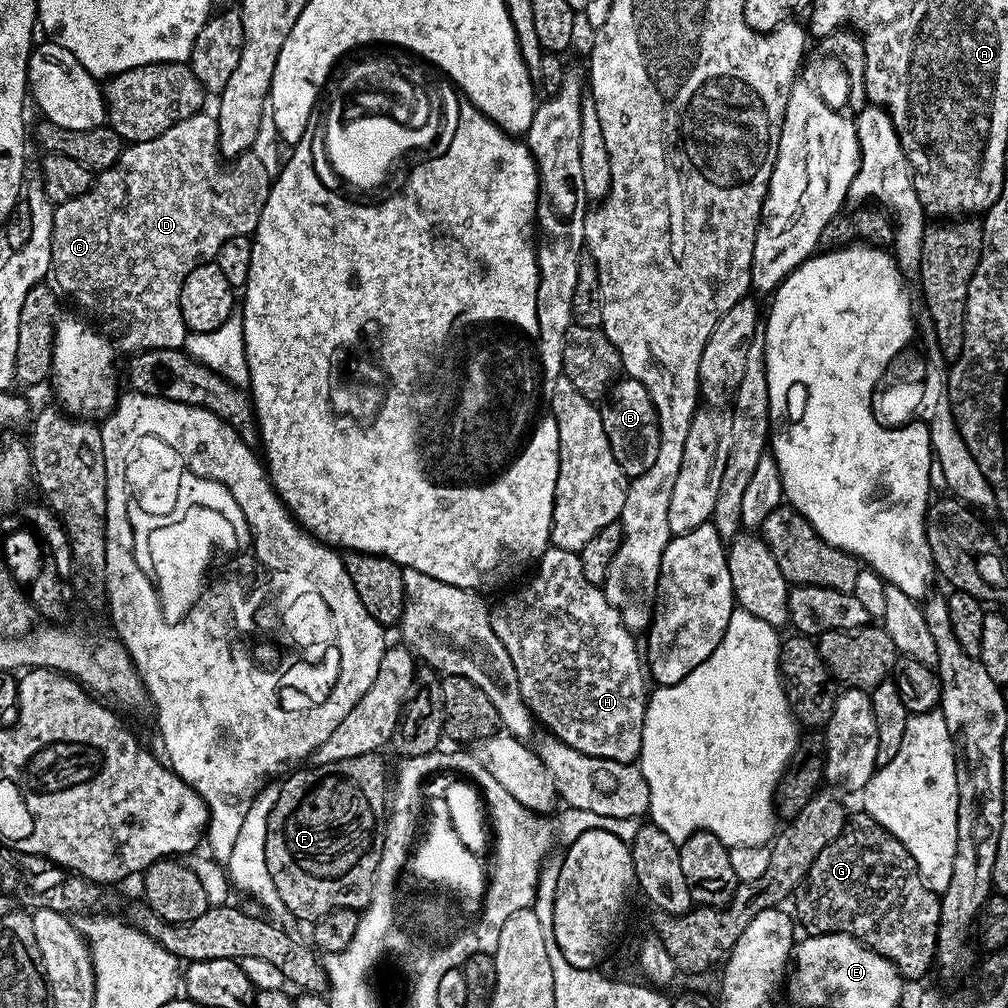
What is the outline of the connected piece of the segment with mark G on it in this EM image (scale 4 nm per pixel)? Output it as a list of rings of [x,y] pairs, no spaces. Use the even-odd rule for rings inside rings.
[[[860,810],[858,814],[852,813],[845,819],[842,834],[838,834],[838,838],[834,838],[834,842],[830,842],[830,846],[826,846],[826,850],[822,850],[822,854],[818,854],[818,858],[814,858],[814,866],[810,866],[810,870],[802,878],[802,882],[797,886],[794,893],[794,901],[796,900],[795,919],[805,929],[808,934],[826,934],[827,932],[845,932],[848,936],[853,936],[855,940],[861,940],[866,947],[874,950],[878,954],[882,954],[882,958],[889,960],[893,966],[898,969],[900,975],[905,981],[912,982],[919,976],[924,976],[928,972],[928,967],[933,967],[936,959],[936,935],[938,934],[938,926],[940,925],[940,914],[944,911],[944,899],[946,898],[947,888],[950,882],[942,882],[936,884],[933,880],[927,880],[924,876],[924,867],[916,860],[915,854],[910,854],[909,843],[907,838],[884,821],[875,821],[870,818],[867,812]]]

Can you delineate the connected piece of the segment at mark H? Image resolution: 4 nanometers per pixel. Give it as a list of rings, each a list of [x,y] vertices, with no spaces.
[[[549,546],[540,555],[535,572],[536,577],[525,588],[520,588],[517,592],[502,597],[496,605],[493,603],[488,614],[494,634],[498,634],[498,642],[502,642],[502,646],[506,646],[506,654],[510,654],[510,662],[514,662],[514,670],[518,674],[518,686],[522,690],[522,698],[526,702],[526,706],[532,711],[532,715],[538,721],[539,727],[541,724],[542,727],[548,728],[544,730],[564,742],[566,746],[570,746],[582,754],[590,754],[607,760],[617,760],[623,764],[633,763],[640,755],[642,726],[644,725],[644,715],[646,714],[649,698],[646,688],[644,692],[646,672],[642,667],[641,649],[640,652],[636,649],[637,637],[628,631],[628,627],[622,622],[618,610],[614,606],[610,606],[610,602],[604,597],[603,587],[598,584],[591,584],[586,578],[586,574],[582,574],[582,562],[577,553],[565,548]]]

